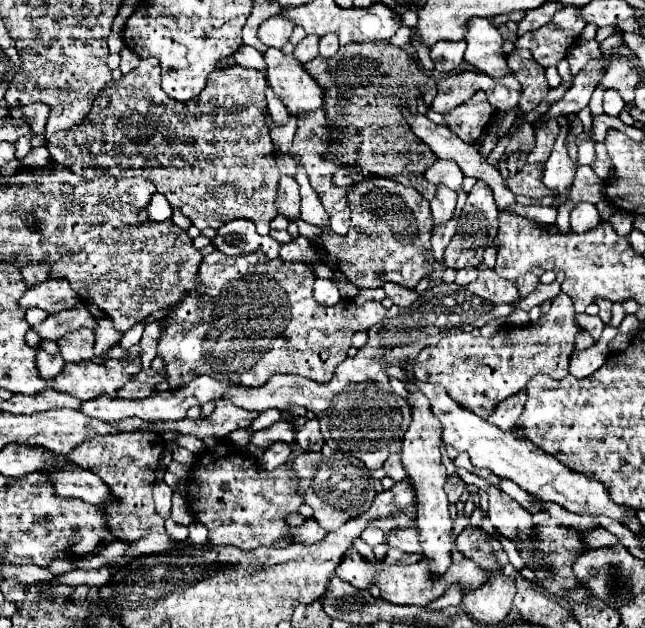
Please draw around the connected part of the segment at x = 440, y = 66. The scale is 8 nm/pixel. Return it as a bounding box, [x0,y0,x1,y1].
[430,41,464,73]

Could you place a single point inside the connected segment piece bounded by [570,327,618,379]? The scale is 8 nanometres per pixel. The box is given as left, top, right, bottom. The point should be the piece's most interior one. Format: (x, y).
(583, 363)

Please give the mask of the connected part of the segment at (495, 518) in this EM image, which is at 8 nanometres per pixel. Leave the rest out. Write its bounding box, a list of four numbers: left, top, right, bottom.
[488,487,532,537]

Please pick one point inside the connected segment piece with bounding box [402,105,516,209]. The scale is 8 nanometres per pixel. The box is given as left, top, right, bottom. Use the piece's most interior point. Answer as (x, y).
(440, 139)

